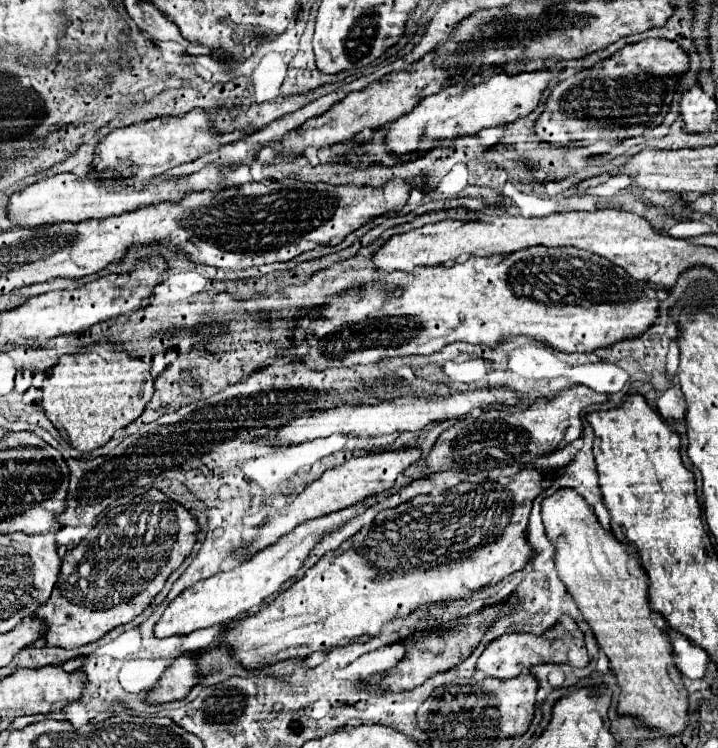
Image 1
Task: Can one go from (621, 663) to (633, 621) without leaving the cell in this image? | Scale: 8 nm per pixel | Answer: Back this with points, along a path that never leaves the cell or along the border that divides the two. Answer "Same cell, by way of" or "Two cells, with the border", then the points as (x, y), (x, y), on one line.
Same cell, by way of (633, 642)

